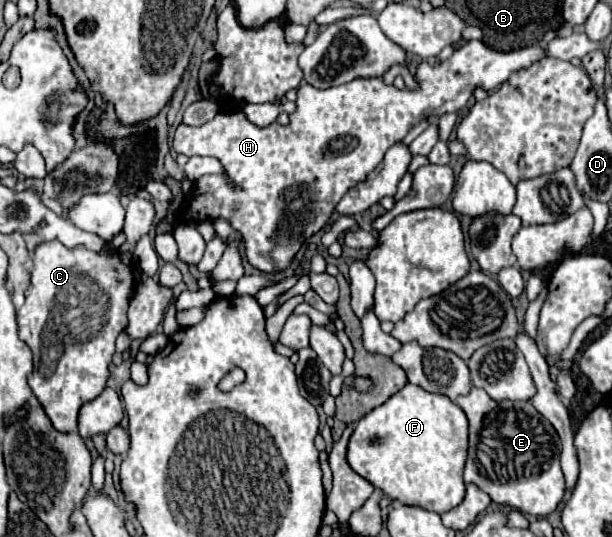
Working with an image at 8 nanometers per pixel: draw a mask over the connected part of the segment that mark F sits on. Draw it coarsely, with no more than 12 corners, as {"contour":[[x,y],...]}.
{"contour":[[407,383],[349,441],[353,471],[435,513],[465,497],[467,417]]}

